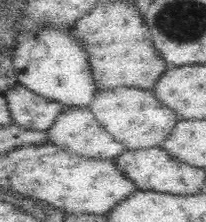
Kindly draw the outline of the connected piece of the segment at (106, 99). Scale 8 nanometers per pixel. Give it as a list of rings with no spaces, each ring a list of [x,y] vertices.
[[[114,88],[114,90],[104,90],[94,94],[94,100],[90,104],[94,110],[98,122],[104,126],[104,129],[118,142],[126,145],[128,149],[146,149],[162,147],[170,132],[176,128],[180,122],[178,114],[168,108],[154,92],[150,90],[140,90],[140,88]]]

